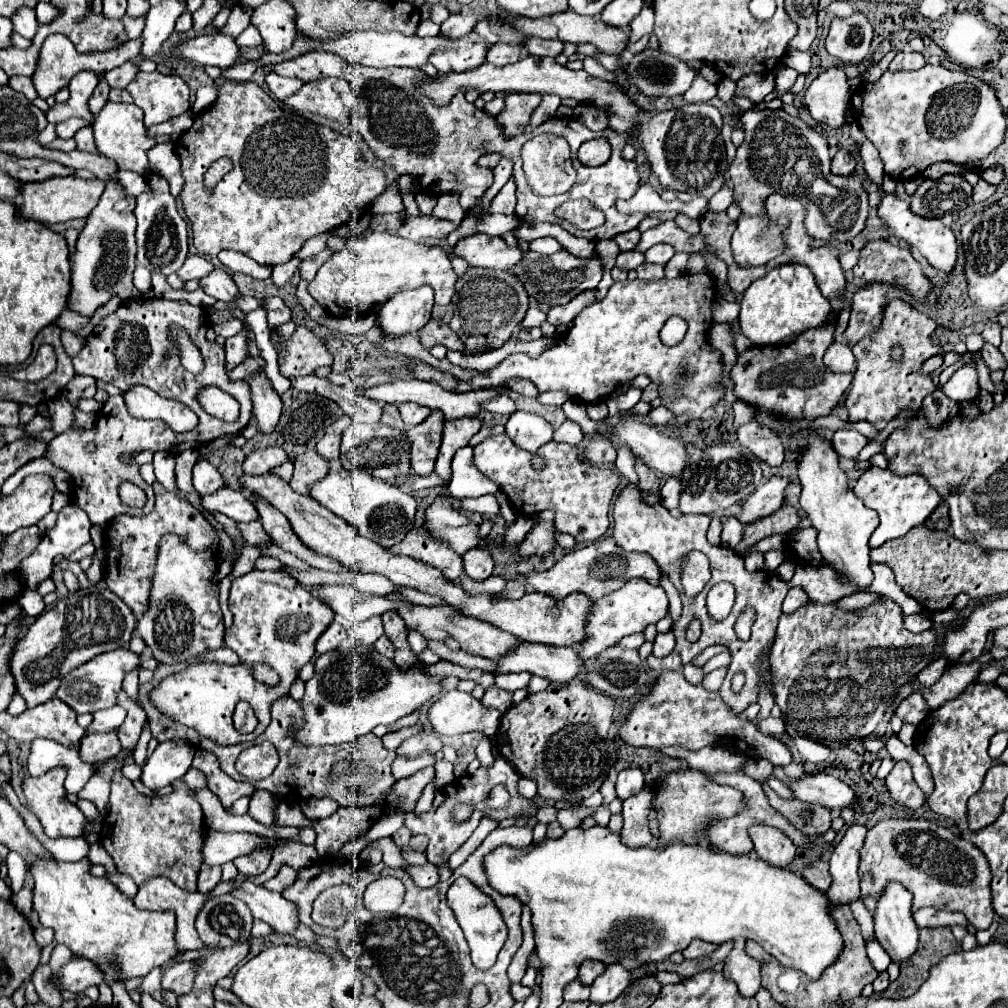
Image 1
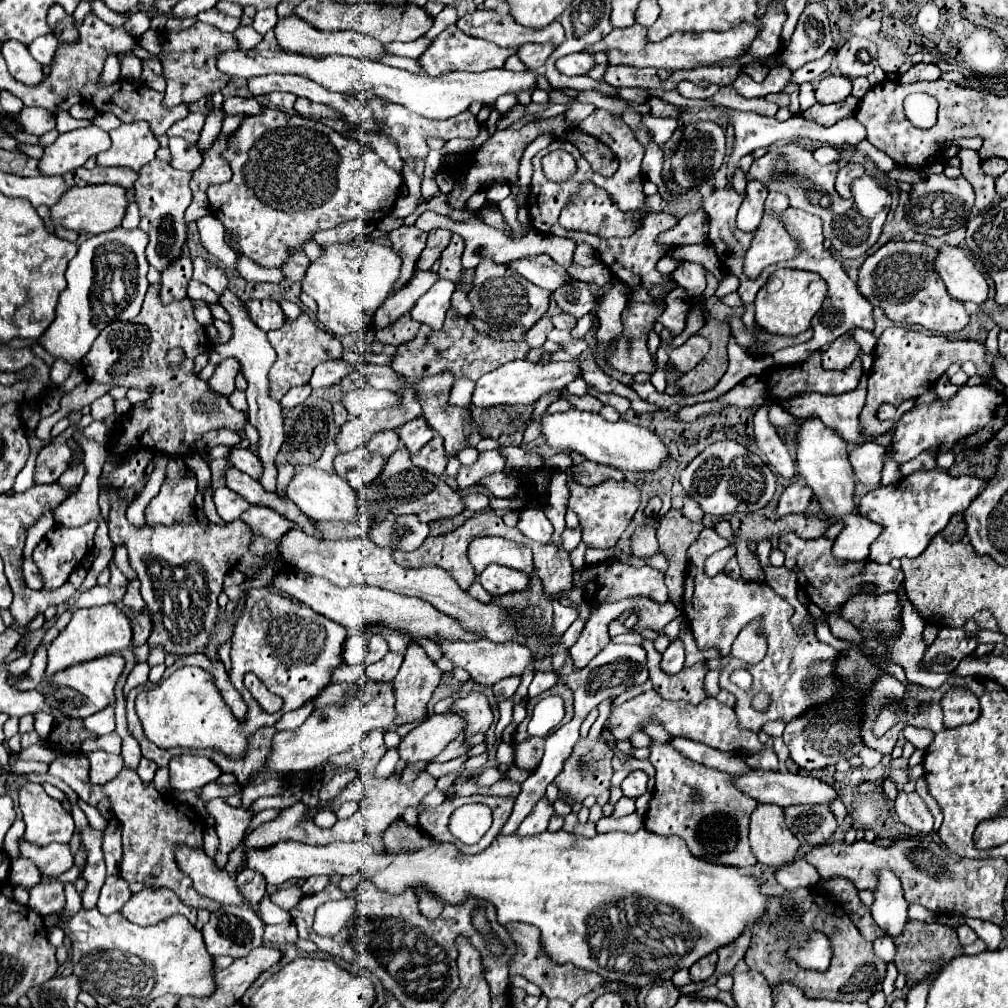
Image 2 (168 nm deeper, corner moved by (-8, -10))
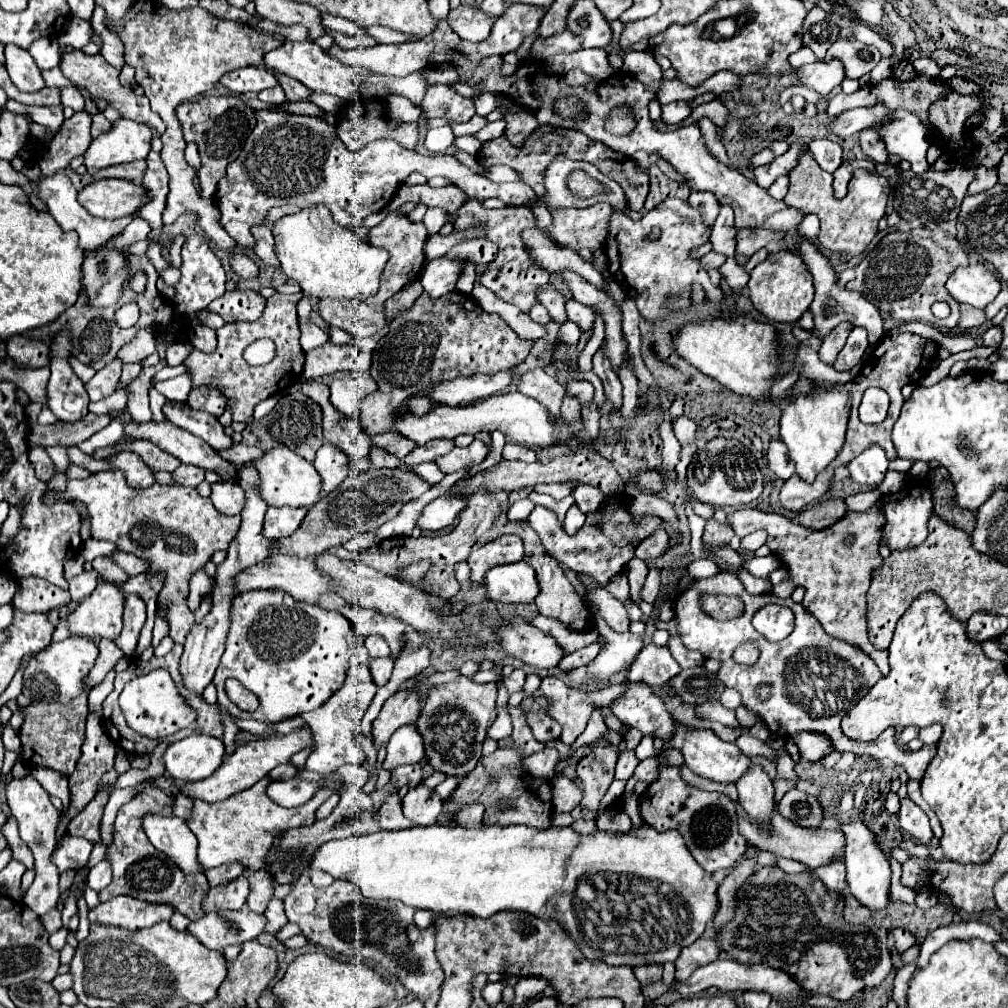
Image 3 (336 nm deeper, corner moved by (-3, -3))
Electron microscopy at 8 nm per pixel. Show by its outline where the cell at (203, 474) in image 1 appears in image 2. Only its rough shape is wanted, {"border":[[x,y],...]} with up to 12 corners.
{"border":[[228,486],[212,496],[218,514],[234,522],[250,506]]}

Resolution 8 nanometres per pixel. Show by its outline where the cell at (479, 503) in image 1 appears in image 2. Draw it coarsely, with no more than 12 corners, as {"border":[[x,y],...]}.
{"border":[[524,508],[516,524],[524,536],[548,542],[552,524],[542,510]]}

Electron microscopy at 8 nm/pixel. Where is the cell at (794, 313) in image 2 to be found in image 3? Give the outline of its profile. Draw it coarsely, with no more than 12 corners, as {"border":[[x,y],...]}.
{"border":[[797,251],[749,273],[749,299],[773,323],[795,323],[813,301]]}

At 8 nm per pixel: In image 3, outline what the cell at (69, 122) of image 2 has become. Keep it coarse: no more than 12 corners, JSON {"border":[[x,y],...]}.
{"border":[[89,113],[63,123],[37,159],[43,175],[67,169],[93,141]]}

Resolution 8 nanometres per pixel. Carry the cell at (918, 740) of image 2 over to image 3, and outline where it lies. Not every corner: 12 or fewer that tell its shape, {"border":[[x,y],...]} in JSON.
{"border":[[939,723],[919,731],[925,745],[941,739],[943,727]]}

